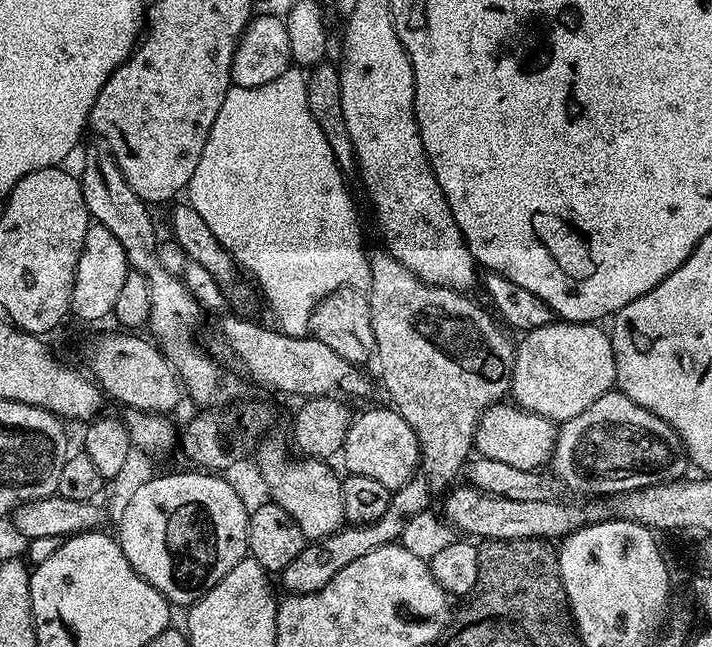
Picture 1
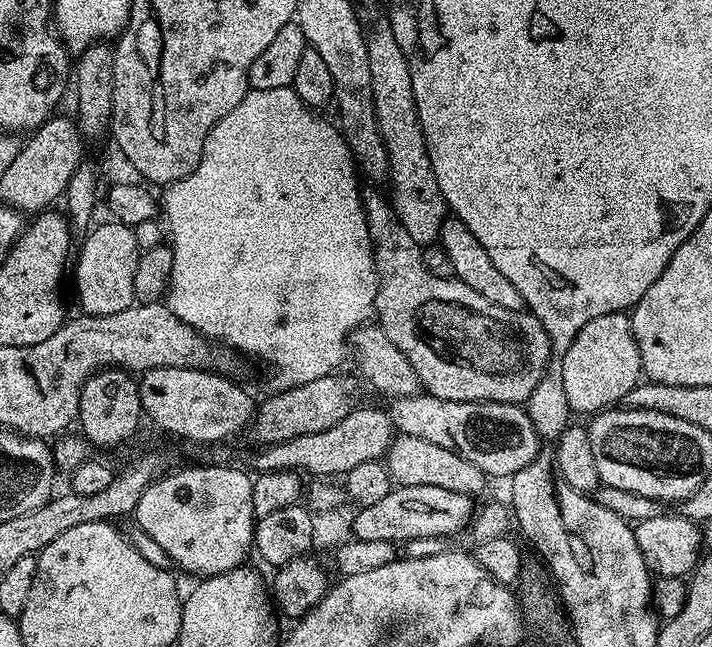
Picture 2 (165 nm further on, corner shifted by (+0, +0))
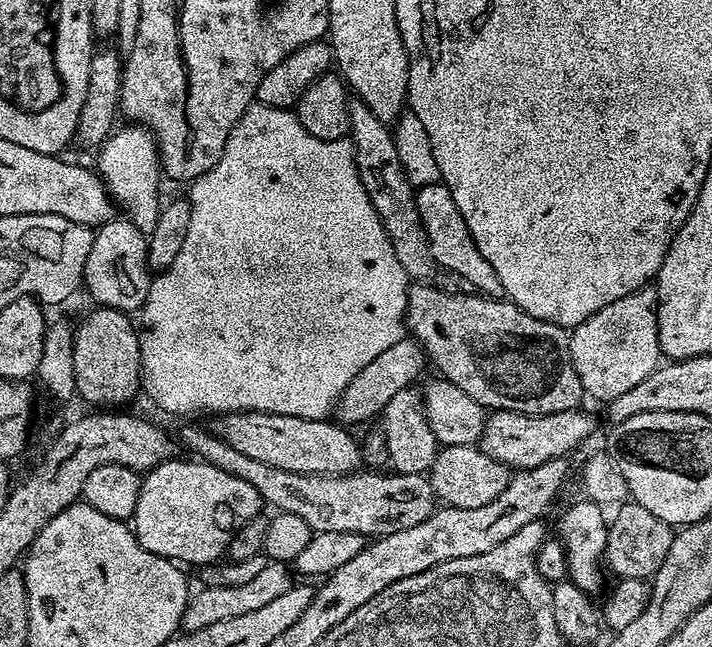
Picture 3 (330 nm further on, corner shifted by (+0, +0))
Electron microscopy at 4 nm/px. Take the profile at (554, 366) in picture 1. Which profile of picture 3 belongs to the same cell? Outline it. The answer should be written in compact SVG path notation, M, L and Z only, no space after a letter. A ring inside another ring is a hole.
M645 286L626 294L626 298L618 298L618 302L602 306L602 310L586 318L586 322L571 329L568 353L589 397L607 402L622 398L626 390L638 386L642 378L649 376L662 363L656 321L655 287Z

